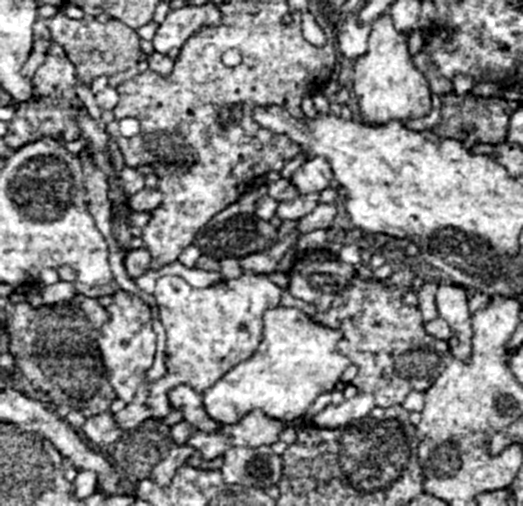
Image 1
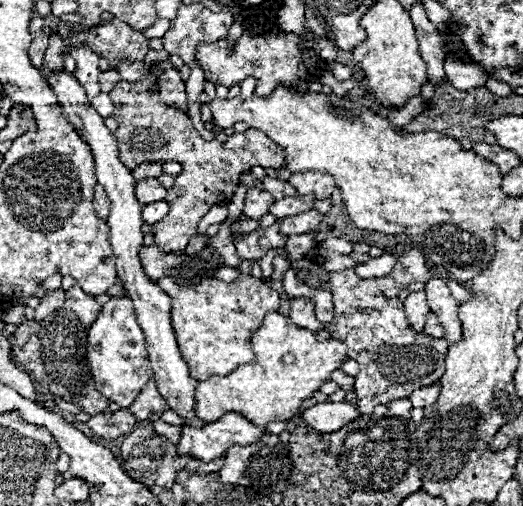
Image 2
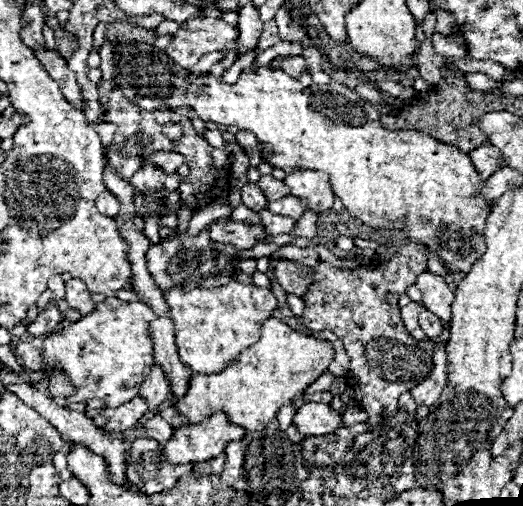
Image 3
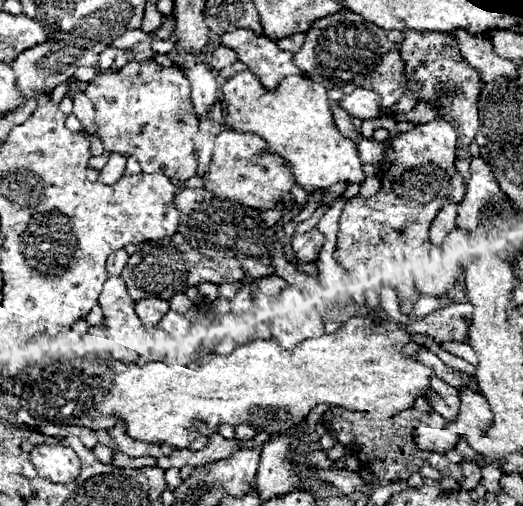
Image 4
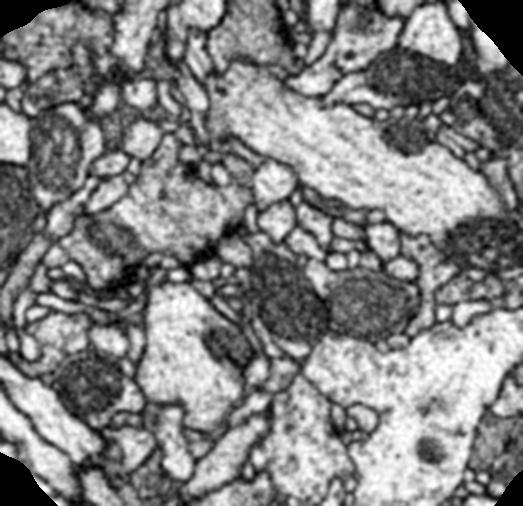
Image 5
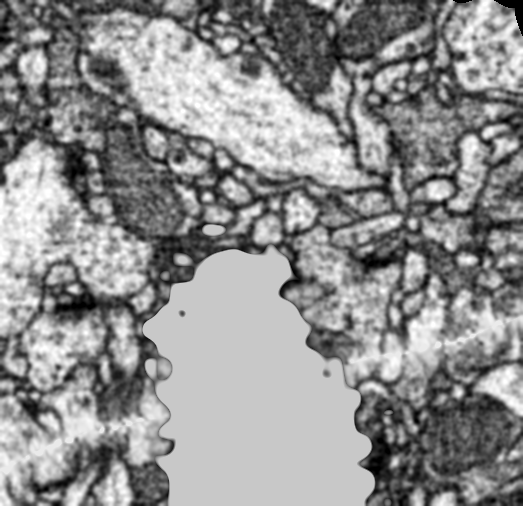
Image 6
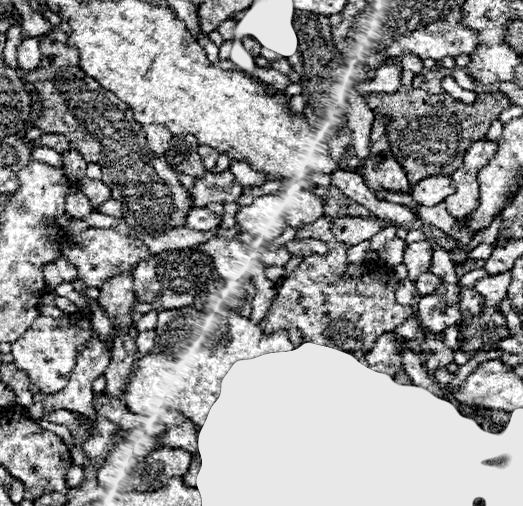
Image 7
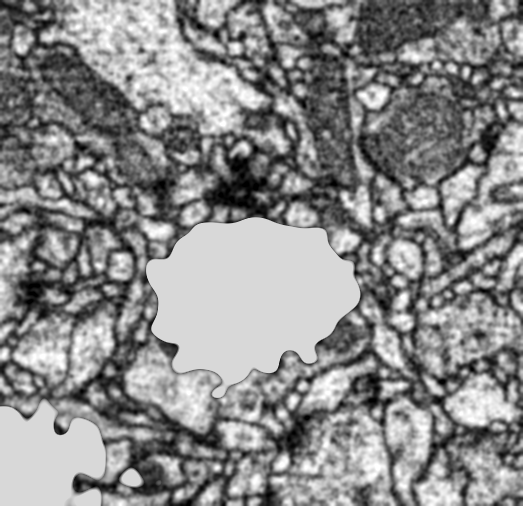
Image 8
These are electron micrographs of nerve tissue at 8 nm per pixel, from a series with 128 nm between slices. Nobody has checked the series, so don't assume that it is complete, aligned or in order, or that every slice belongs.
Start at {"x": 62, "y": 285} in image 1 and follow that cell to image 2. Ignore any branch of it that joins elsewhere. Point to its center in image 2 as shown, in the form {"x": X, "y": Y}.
{"x": 53, "y": 300}

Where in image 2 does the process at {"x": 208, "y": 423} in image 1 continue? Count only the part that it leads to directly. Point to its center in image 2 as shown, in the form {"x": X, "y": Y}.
{"x": 154, "y": 309}

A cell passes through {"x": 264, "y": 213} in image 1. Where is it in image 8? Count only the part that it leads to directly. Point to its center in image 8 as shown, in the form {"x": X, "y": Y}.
{"x": 182, "y": 140}

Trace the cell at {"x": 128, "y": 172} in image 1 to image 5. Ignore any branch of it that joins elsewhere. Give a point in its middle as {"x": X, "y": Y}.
{"x": 384, "y": 241}

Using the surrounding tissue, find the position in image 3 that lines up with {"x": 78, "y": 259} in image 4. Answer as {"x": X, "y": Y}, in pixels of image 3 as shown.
{"x": 71, "y": 193}

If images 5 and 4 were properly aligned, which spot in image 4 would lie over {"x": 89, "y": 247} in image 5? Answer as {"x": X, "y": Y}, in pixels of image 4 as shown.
{"x": 423, "y": 162}

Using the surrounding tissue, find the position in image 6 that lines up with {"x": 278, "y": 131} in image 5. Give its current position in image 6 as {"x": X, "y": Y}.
{"x": 339, "y": 165}

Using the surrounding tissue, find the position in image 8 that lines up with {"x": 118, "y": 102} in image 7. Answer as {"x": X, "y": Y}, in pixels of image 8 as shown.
{"x": 121, "y": 96}

